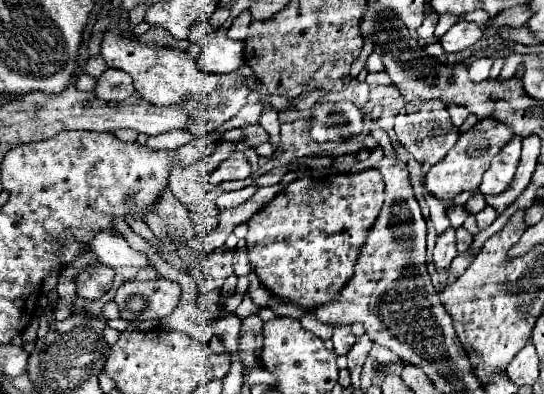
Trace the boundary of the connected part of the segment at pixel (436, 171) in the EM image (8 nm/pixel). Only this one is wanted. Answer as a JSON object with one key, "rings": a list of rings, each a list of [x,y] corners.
{"rings":[[[486,118],[486,120],[480,120],[472,130],[460,134],[460,140],[456,142],[456,148],[452,148],[452,152],[448,152],[448,156],[444,160],[440,160],[440,164],[434,164],[430,168],[430,172],[426,174],[426,190],[438,198],[438,200],[452,200],[456,194],[460,192],[466,192],[466,190],[478,190],[480,182],[482,182],[482,176],[484,172],[488,170],[488,164],[490,160],[500,152],[500,148],[512,138],[512,128],[498,122],[498,120],[492,120],[492,118]]]}

